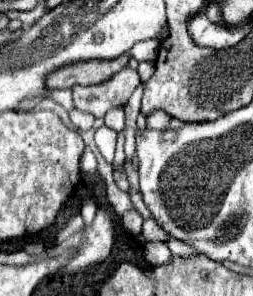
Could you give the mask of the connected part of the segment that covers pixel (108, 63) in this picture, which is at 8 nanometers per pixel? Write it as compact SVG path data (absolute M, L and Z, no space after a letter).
M118 56L114 60L82 60L82 64L66 64L58 72L50 74L50 88L72 88L76 84L100 84L114 76L128 64L128 56Z

